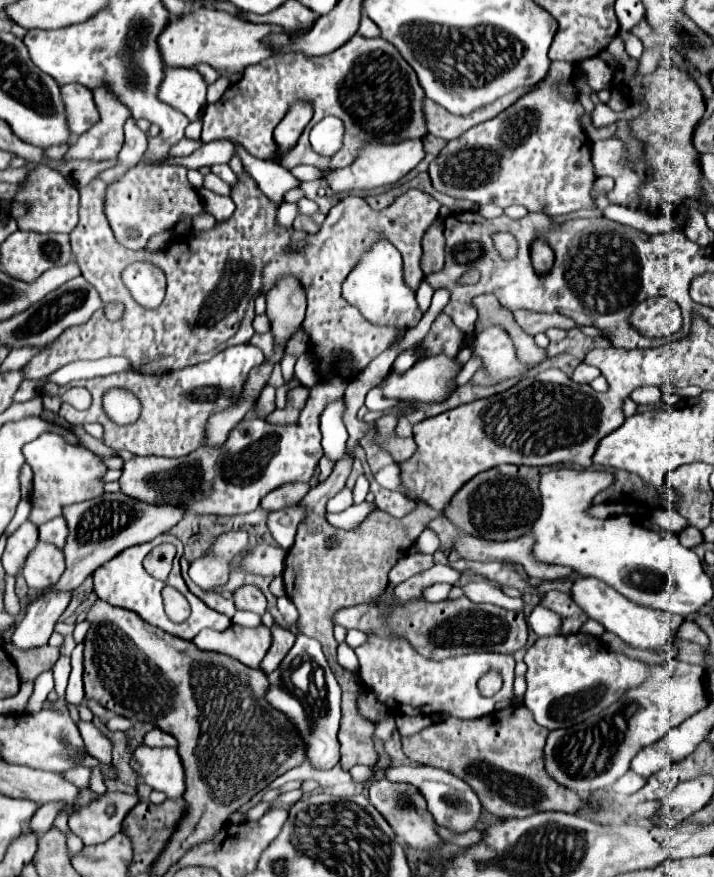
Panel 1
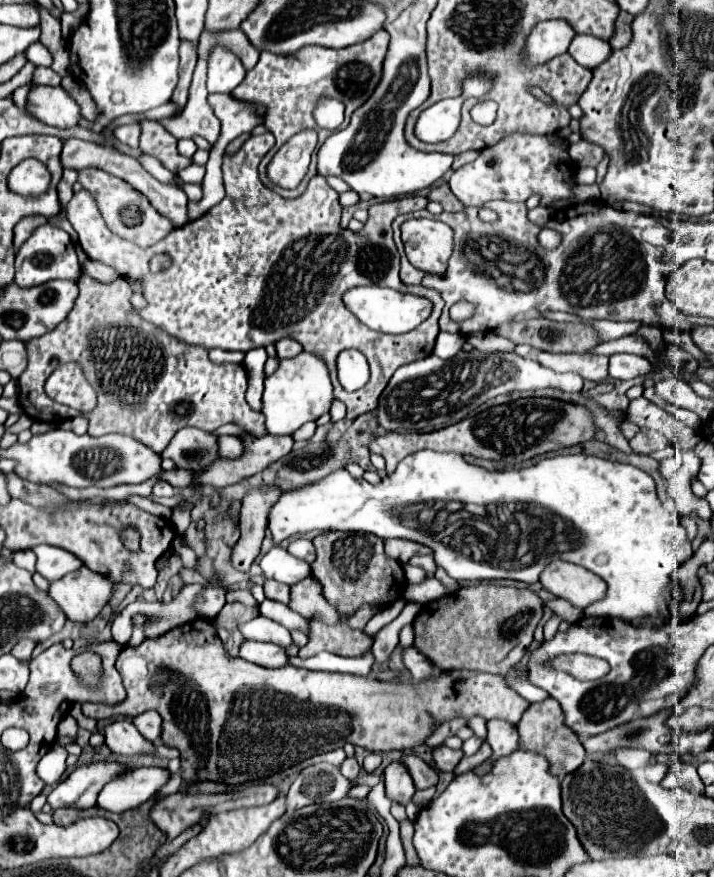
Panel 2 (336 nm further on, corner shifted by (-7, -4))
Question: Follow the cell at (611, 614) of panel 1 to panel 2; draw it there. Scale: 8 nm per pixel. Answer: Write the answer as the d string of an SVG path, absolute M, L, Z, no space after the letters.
M572 562L548 564L540 574L540 584L554 596L568 600L582 610L606 594L606 582L602 578Z

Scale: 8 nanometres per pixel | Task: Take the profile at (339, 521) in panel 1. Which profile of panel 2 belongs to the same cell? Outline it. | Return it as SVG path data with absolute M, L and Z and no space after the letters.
M298 538L298 540L292 540L290 546L288 546L288 552L292 556L298 556L300 560L308 560L308 564L314 562L316 558L316 552L314 552L314 544L306 538Z

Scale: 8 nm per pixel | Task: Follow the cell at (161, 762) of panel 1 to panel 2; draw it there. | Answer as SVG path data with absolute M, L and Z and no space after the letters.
M116 720L104 728L96 728L96 732L102 732L106 738L106 746L122 756L136 756L140 752L164 756L164 758L178 758L180 752L174 748L166 748L164 744L152 744L148 742L132 722L128 720Z

